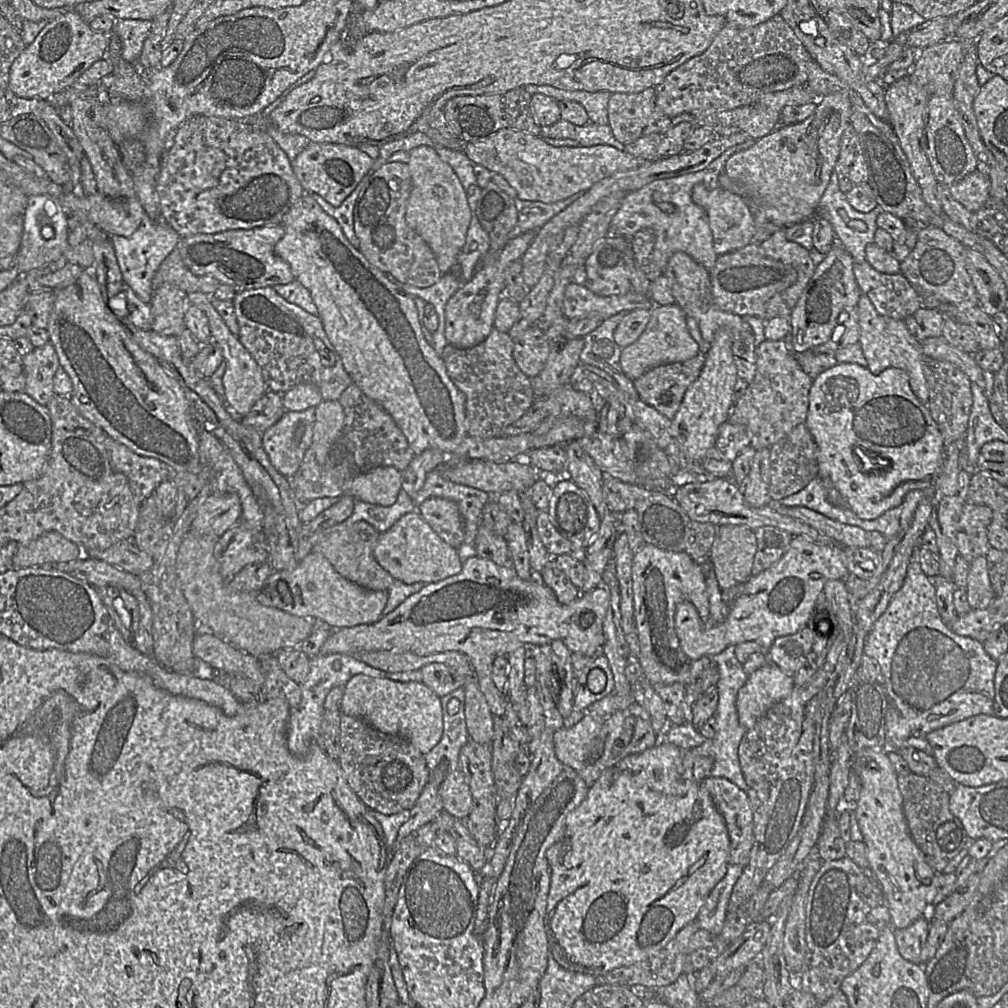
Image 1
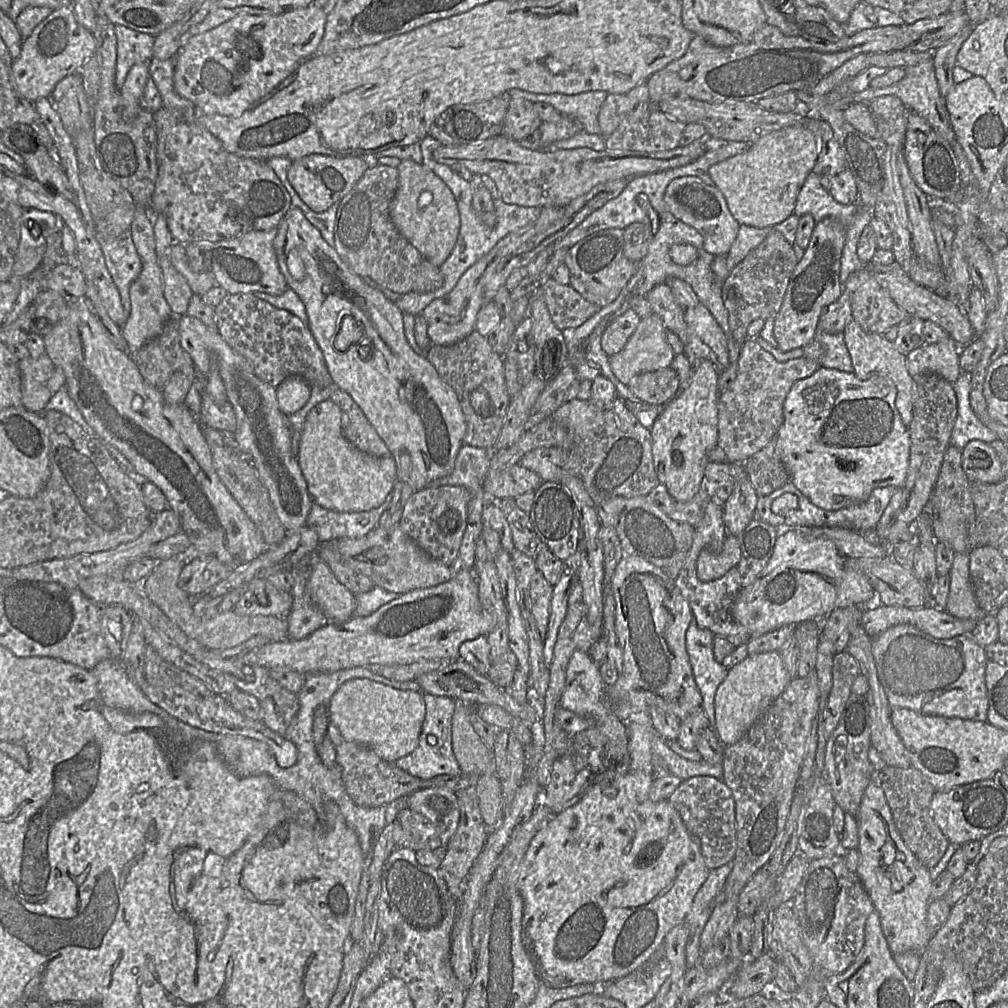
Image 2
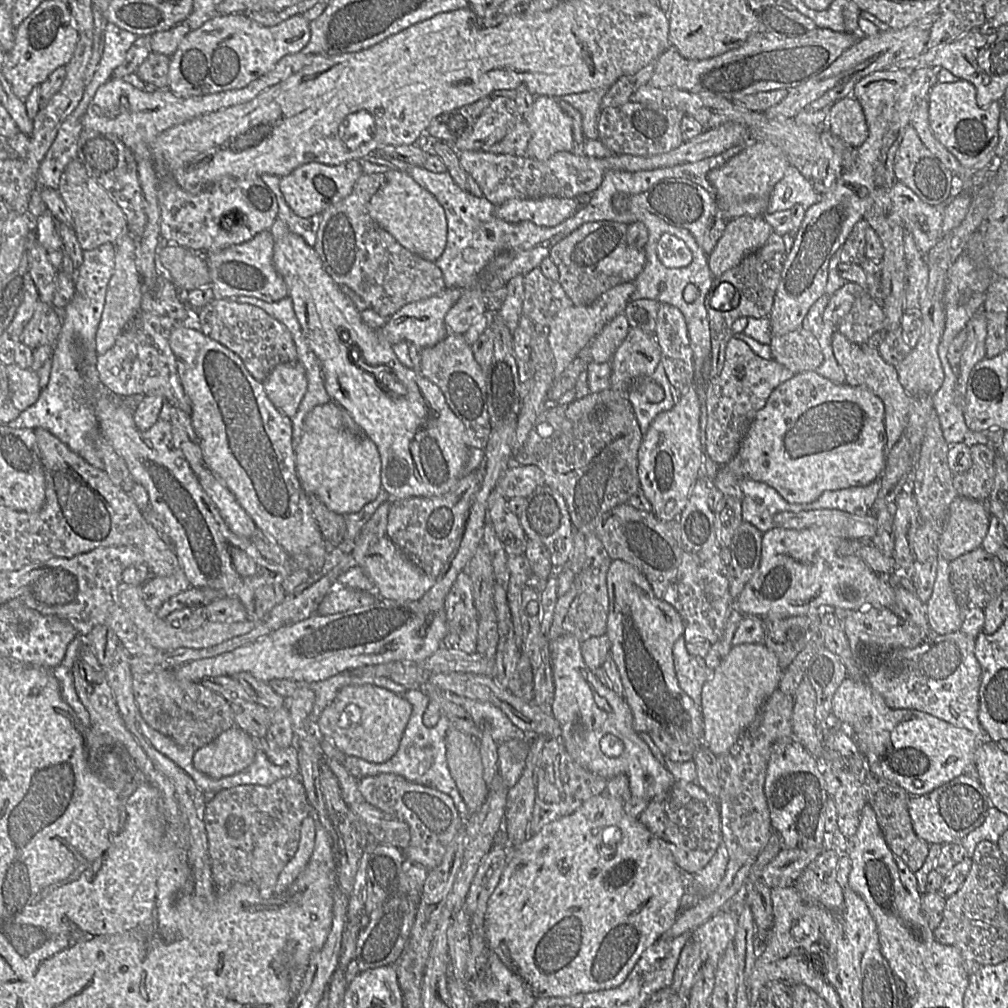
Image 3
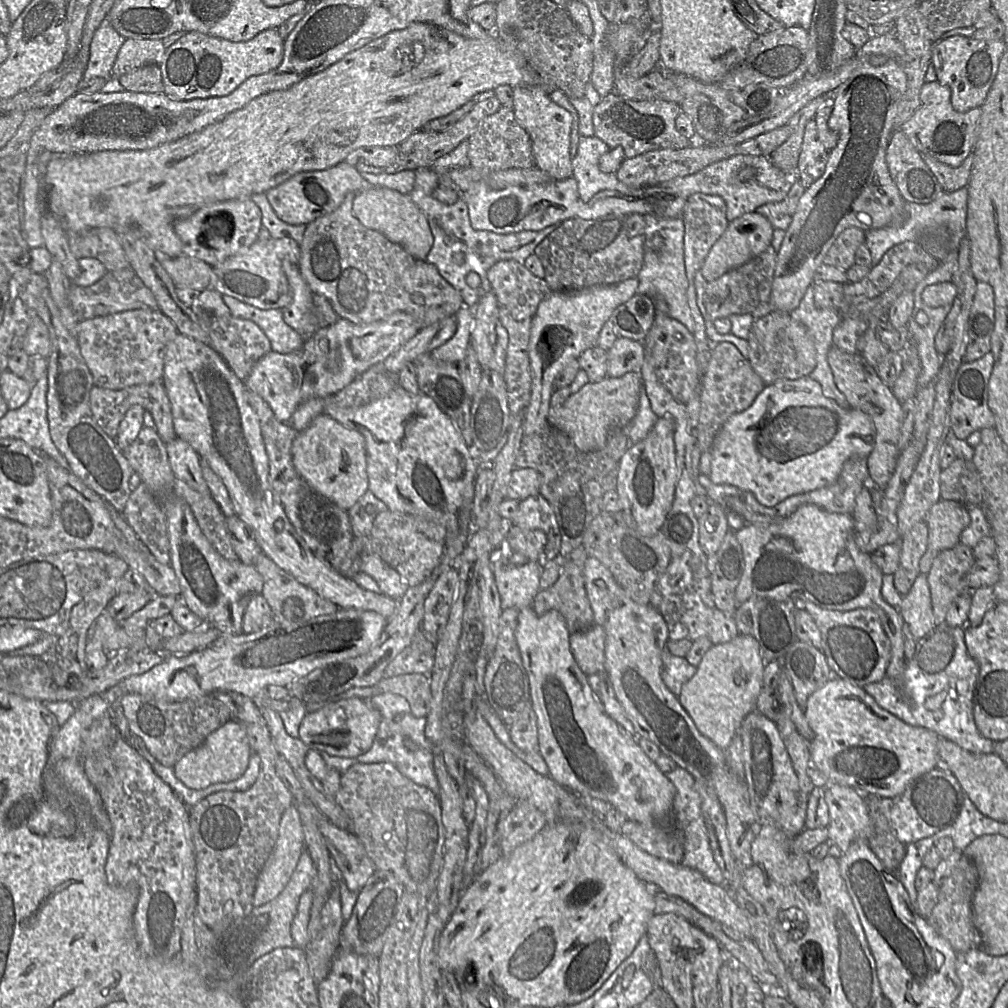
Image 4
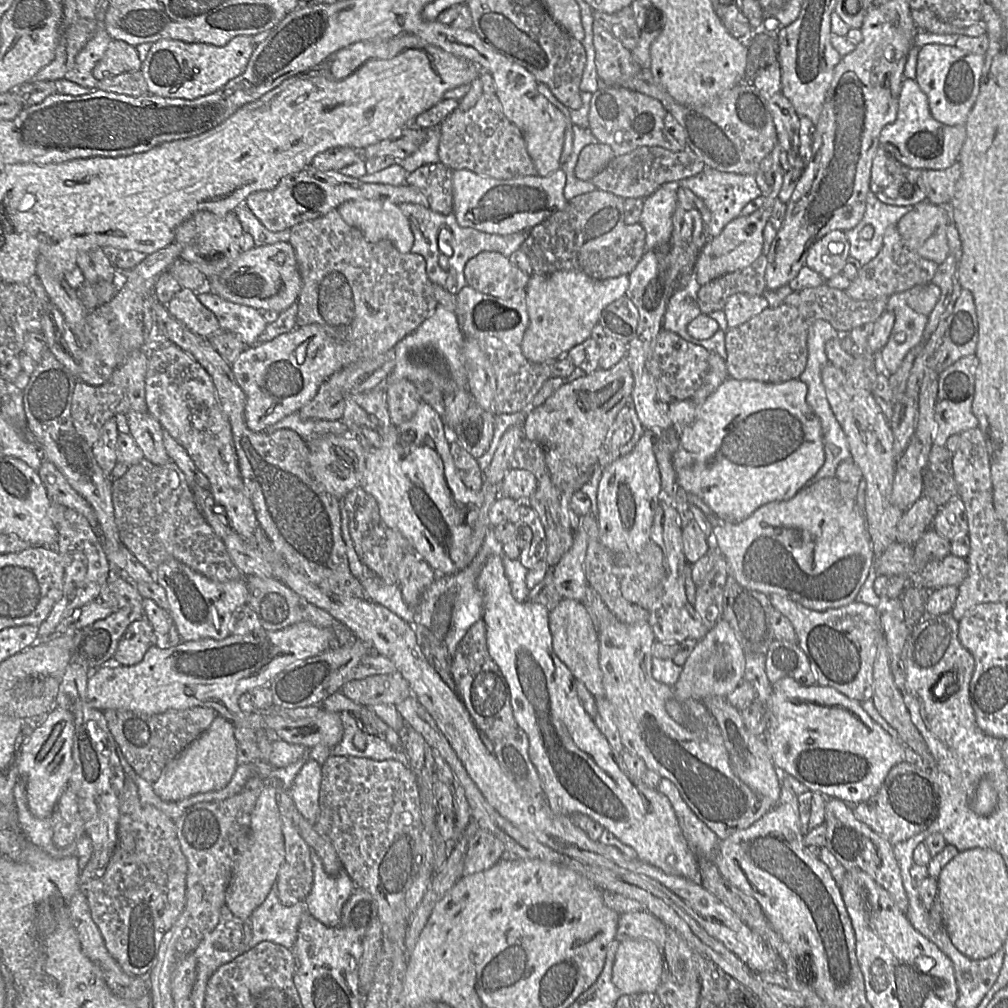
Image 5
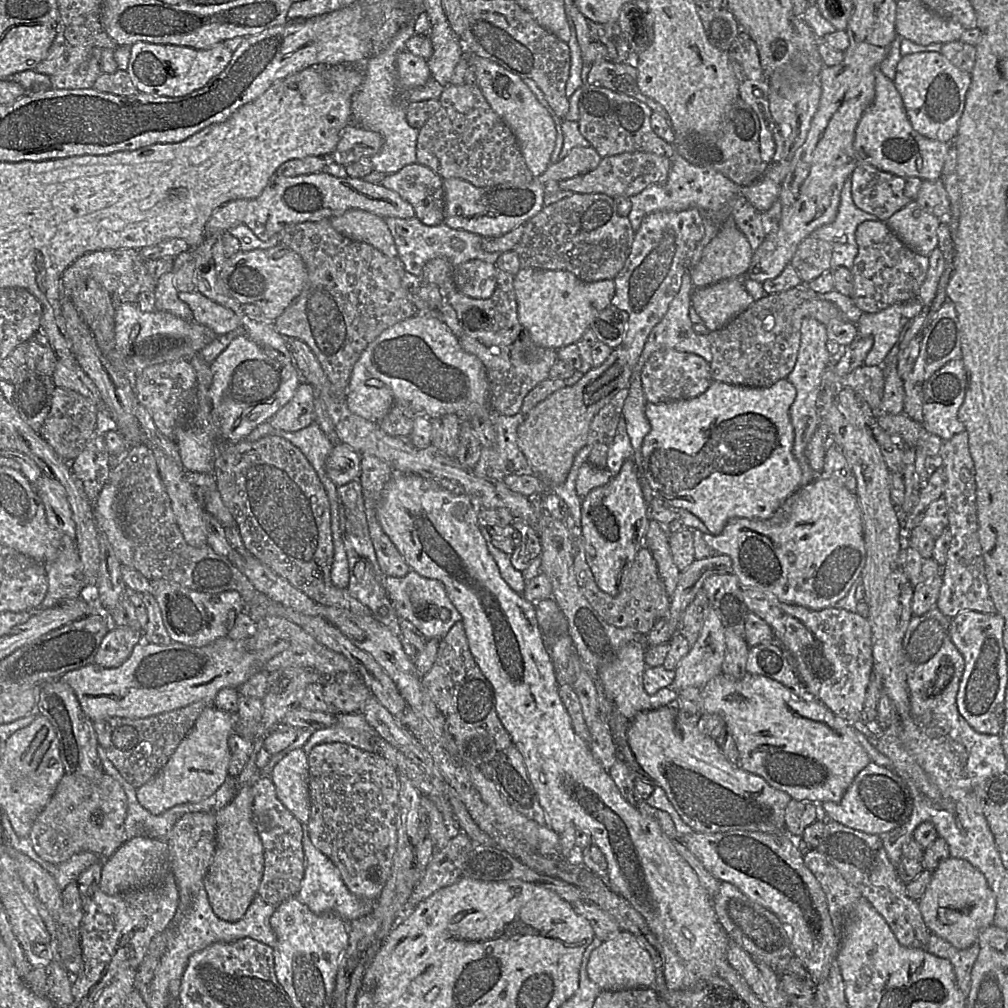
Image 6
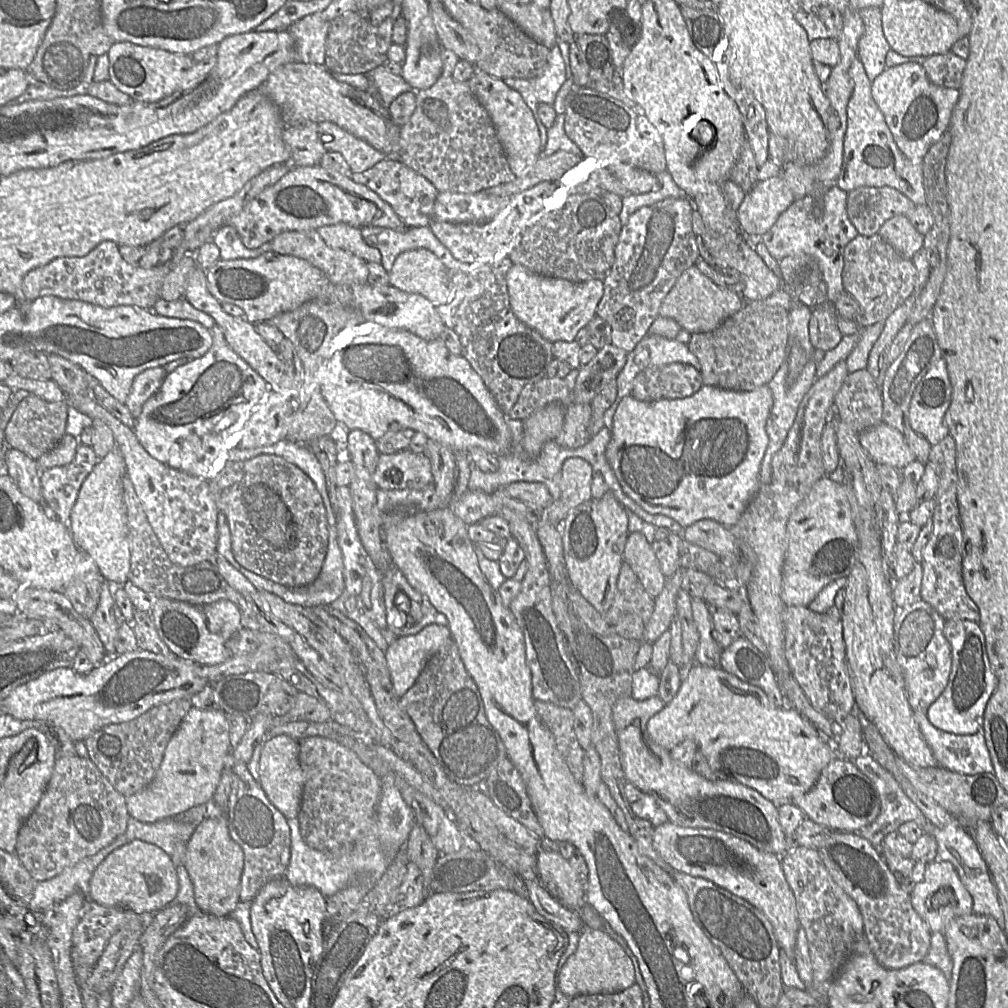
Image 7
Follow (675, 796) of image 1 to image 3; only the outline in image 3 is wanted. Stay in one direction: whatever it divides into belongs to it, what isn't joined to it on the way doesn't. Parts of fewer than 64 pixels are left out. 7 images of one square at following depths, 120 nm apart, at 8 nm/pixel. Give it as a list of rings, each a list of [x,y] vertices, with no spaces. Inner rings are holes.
[[[601,793],[585,801],[571,814],[545,825],[539,832],[528,836],[519,847],[510,852],[499,883],[488,900],[483,924],[486,944],[510,970],[524,980],[536,999],[567,997],[619,986],[632,971],[642,953],[674,924],[681,912],[681,900],[686,894],[686,874],[676,864],[667,842],[653,835],[638,818],[629,816],[624,810],[624,804]]]

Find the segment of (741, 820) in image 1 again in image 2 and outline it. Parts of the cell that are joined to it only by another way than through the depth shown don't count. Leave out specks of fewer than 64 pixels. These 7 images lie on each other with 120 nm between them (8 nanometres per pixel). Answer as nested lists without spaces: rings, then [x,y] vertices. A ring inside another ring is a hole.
[[[709,776],[684,780],[667,800],[679,812],[688,832],[699,844],[709,870],[733,861],[736,852],[735,802],[723,781]]]

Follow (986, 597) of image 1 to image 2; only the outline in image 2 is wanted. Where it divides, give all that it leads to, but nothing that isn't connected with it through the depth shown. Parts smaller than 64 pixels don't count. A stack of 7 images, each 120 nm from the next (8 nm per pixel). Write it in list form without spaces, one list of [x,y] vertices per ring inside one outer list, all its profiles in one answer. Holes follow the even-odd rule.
[[[956,553],[949,573],[949,593],[944,611],[961,620],[986,615],[977,604],[969,573],[969,553]]]

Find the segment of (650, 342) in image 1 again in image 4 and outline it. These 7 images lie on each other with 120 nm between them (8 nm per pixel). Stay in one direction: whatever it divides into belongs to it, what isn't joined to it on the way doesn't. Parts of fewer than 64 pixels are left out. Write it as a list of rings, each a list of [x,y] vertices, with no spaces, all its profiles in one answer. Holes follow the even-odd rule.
[[[617,337],[607,351],[607,374],[617,378],[628,372],[640,372],[645,360],[643,342],[625,337]]]

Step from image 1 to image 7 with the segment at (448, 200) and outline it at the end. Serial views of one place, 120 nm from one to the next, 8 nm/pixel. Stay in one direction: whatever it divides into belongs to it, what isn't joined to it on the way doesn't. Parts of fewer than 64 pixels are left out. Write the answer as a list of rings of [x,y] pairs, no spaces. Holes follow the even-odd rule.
[[[340,223],[321,227],[319,235],[331,248],[342,249],[364,259],[367,263],[381,263],[381,253],[366,243],[362,229]]]

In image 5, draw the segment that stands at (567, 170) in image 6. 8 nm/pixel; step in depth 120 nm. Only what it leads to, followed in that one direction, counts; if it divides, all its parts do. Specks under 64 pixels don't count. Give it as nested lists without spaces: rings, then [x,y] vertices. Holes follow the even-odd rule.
[[[606,144],[586,145],[579,154],[575,175],[581,180],[590,180],[601,172],[614,157],[612,148]]]

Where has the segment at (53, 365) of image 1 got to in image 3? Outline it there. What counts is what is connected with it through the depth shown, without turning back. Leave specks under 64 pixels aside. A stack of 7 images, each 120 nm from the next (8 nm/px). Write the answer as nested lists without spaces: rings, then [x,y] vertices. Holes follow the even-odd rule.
[[[13,362],[7,366],[7,377],[12,403],[20,412],[37,401],[42,388],[36,371],[22,369]]]

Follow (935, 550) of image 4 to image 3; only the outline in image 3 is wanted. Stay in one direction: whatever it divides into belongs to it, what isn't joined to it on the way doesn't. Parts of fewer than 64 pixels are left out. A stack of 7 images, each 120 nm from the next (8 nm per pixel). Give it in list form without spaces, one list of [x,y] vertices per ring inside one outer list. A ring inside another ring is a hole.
[[[961,496],[952,501],[939,538],[940,559],[950,562],[981,547],[991,519],[986,502]]]

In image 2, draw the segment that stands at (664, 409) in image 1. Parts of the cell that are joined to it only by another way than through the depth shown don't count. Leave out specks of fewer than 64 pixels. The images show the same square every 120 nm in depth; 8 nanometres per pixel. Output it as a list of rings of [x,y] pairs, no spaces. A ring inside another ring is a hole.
[[[669,367],[638,375],[631,380],[628,387],[635,397],[646,403],[665,405],[679,390],[680,379]]]

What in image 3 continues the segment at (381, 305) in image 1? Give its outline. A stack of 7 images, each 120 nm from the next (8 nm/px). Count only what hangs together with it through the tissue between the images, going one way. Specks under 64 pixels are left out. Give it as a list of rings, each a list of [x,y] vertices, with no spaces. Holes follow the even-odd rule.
[[[276,219],[274,224],[270,227],[270,231],[274,238],[274,267],[287,285],[289,296],[293,302],[294,312],[301,326],[303,335],[308,345],[315,352],[321,362],[325,388],[328,395],[333,402],[337,403],[340,407],[349,412],[354,421],[361,427],[366,436],[376,444],[379,450],[381,458],[382,489],[389,494],[392,500],[409,497],[433,497],[447,493],[464,475],[464,468],[469,450],[469,446],[465,441],[464,423],[450,409],[441,389],[424,377],[421,372],[416,372],[413,368],[404,366],[397,358],[393,346],[382,337],[378,328],[372,328],[364,323],[361,318],[361,312],[357,309],[346,292],[337,285],[324,270],[321,259],[312,246],[309,246],[300,235],[291,232],[287,225],[279,219]]]

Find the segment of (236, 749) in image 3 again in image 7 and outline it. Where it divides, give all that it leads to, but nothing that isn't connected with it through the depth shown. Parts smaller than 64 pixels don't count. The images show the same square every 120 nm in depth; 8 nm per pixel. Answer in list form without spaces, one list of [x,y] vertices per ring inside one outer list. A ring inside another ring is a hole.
[[[192,707],[171,737],[153,780],[137,793],[126,796],[129,816],[152,823],[211,801],[225,769],[225,757],[229,751],[226,714],[220,710]]]

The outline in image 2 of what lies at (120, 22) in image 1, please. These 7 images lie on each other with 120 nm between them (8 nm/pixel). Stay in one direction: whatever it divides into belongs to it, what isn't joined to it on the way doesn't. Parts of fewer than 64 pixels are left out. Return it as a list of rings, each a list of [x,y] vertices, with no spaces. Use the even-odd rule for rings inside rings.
[[[118,24],[114,25],[114,30],[117,37],[115,83],[119,87],[135,64],[150,62],[155,37]]]

